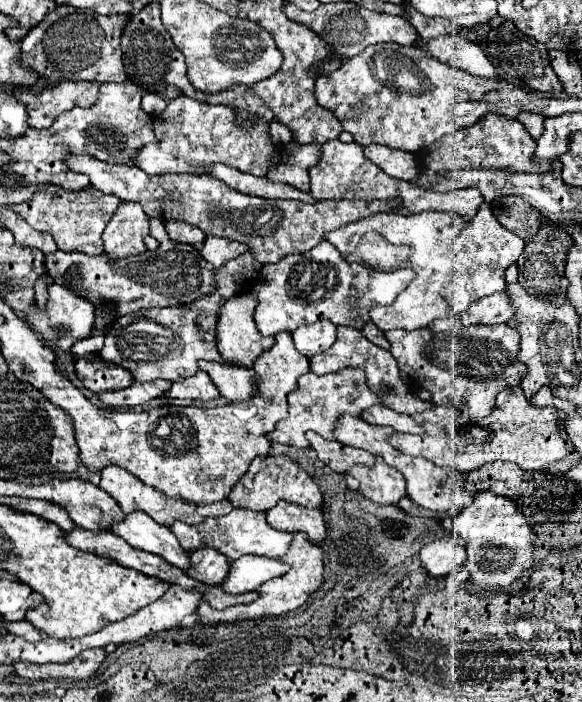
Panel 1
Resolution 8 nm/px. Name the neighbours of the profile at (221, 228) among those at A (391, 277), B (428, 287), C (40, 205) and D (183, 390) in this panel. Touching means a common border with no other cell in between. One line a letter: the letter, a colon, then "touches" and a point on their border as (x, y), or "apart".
A: touches (294, 253)
B: touches (356, 221)
C: touches (104, 193)
D: apart

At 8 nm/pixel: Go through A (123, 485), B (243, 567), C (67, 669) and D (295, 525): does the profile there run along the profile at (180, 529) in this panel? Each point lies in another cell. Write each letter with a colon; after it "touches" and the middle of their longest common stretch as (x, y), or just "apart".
A: touches (201, 522)
B: touches (255, 555)
C: apart
D: touches (274, 527)

